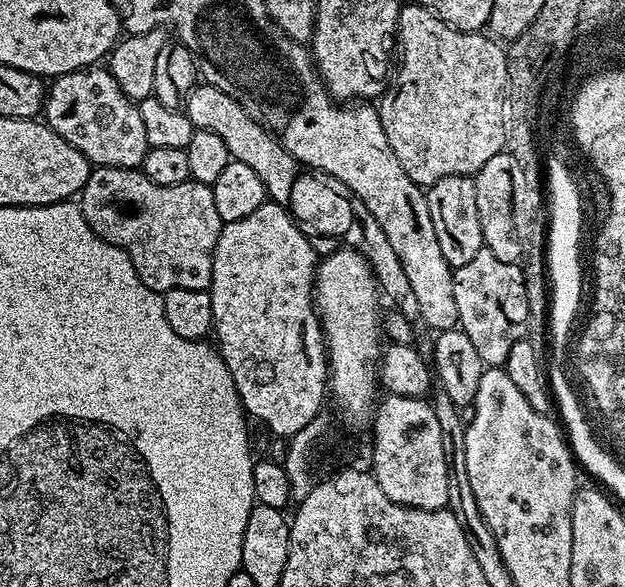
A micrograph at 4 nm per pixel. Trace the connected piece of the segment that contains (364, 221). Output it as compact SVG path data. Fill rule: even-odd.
M328 174L320 175L324 186L337 193L341 193L351 206L351 224L349 224L348 231L343 235L342 239L347 248L352 248L358 251L363 258L370 265L370 269L374 273L374 277L378 281L378 286L383 293L396 305L395 310L400 312L409 322L419 324L422 320L420 315L420 305L416 300L416 295L413 294L412 286L409 284L408 275L404 274L404 269L400 266L400 259L396 256L396 251L392 248L392 243L389 242L388 237L381 230L380 223L372 216L372 211L369 211L365 206L364 201L359 196L349 190L347 186L340 179Z

